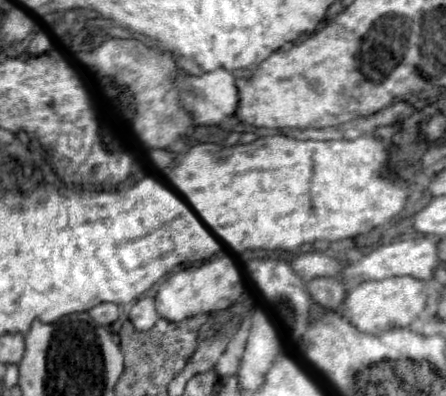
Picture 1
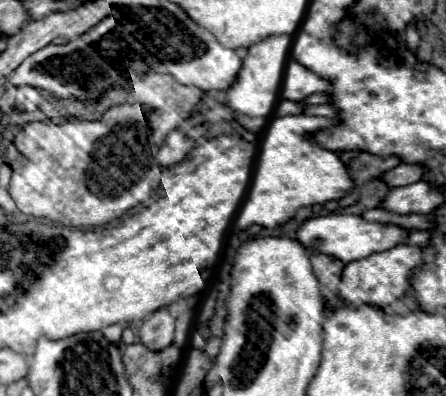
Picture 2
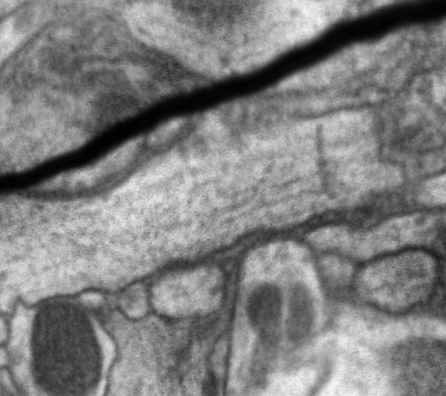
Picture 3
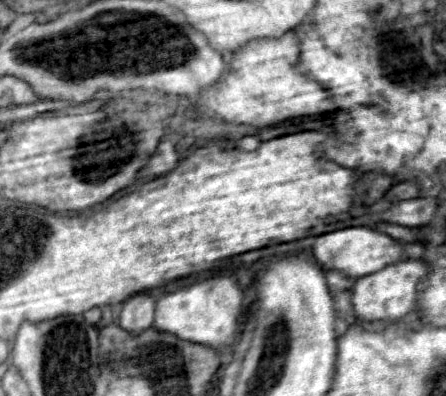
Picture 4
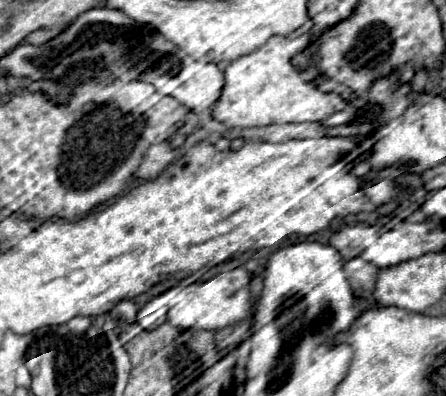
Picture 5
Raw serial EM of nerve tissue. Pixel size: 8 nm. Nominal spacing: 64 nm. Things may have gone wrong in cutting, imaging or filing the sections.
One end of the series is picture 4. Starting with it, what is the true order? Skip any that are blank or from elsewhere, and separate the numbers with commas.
4, 2, 5, 3, 1

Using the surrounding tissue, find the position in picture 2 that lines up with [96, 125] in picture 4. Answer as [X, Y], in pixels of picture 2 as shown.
[108, 139]

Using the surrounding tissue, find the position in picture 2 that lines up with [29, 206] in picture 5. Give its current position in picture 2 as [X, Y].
[58, 213]

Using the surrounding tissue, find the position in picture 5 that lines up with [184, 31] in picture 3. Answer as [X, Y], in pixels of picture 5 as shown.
[164, 3]

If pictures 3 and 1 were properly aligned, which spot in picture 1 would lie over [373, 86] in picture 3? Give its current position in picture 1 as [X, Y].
[373, 121]

